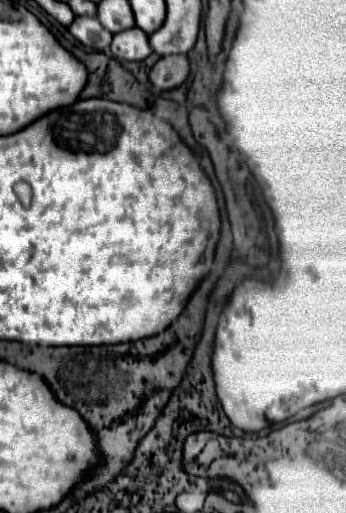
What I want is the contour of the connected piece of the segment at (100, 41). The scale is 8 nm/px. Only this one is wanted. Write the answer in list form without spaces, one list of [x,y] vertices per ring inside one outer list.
[[[75,17],[75,21],[69,27],[69,33],[85,47],[95,51],[105,51],[113,37],[105,27],[99,25],[95,17]]]

